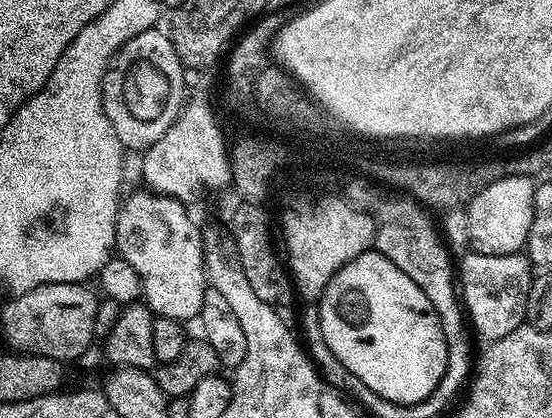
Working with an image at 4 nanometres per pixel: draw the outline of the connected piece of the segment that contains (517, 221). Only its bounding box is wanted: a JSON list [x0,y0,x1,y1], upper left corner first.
[466,175,535,255]

